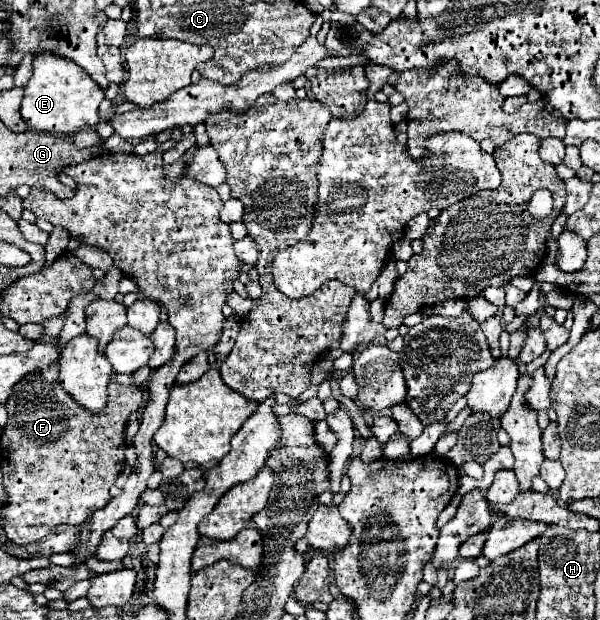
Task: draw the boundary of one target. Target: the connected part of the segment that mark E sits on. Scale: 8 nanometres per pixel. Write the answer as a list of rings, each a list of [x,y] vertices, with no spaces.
[[[54,54],[34,56],[34,74],[24,90],[20,114],[30,130],[50,134],[74,134],[78,130],[94,128],[98,118],[98,106],[104,100],[104,90],[72,60],[56,58]]]

